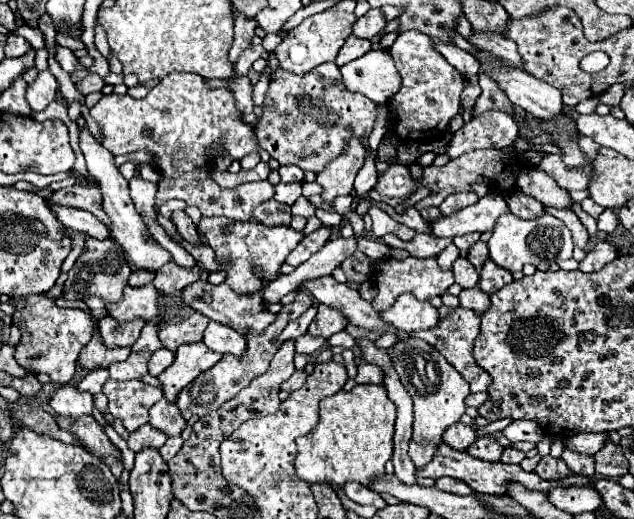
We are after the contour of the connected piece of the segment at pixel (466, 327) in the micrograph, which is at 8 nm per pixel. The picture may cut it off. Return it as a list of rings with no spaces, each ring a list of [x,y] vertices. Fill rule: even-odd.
[[[442,305],[438,309],[438,315],[440,315],[440,323],[434,329],[428,329],[428,331],[412,331],[410,335],[412,337],[418,337],[418,339],[422,339],[426,343],[430,343],[432,347],[436,347],[448,359],[448,363],[470,383],[470,391],[472,393],[486,391],[488,385],[490,385],[490,377],[488,377],[488,373],[484,373],[476,365],[476,361],[472,357],[472,345],[474,345],[474,339],[480,333],[478,317],[472,311],[464,309],[464,307],[446,307],[446,305]]]

